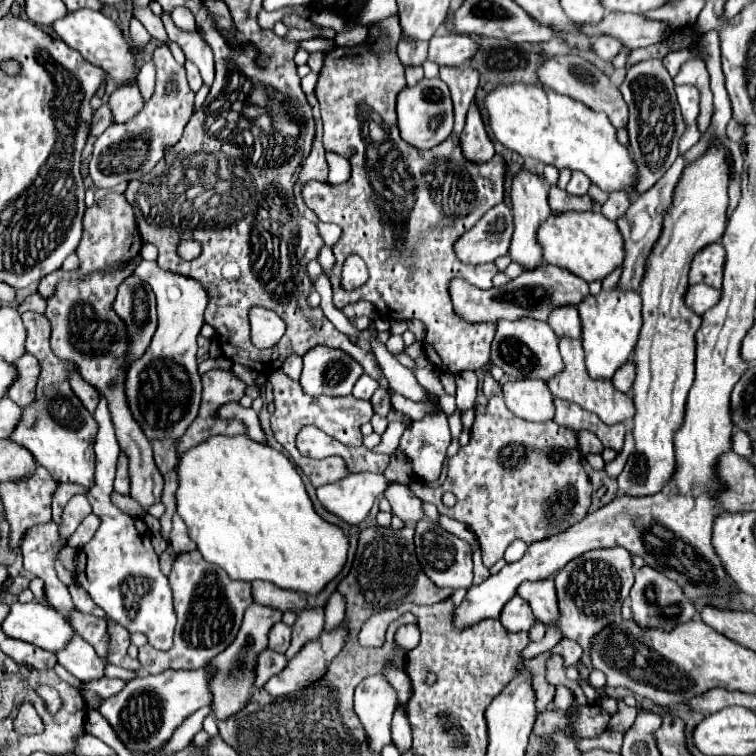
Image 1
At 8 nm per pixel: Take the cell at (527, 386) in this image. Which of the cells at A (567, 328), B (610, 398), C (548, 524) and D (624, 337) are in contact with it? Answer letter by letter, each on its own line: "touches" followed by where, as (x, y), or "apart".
A: apart
B: touches (548, 388)
C: touches (518, 415)
D: apart

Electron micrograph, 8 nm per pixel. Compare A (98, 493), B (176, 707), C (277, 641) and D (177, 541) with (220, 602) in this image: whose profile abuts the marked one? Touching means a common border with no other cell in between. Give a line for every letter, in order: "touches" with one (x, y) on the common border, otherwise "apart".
A: touches (176, 620)
B: touches (174, 669)
C: apart
D: touches (186, 551)

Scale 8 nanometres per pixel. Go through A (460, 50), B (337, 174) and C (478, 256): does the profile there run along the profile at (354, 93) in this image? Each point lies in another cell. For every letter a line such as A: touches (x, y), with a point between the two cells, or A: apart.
A: touches (453, 66)
B: touches (349, 163)
C: touches (466, 231)

